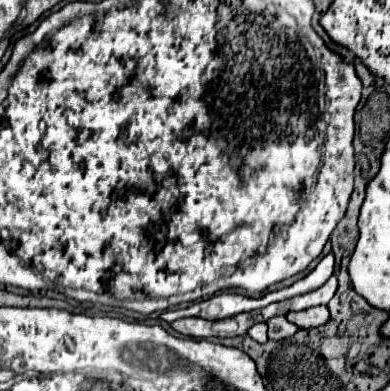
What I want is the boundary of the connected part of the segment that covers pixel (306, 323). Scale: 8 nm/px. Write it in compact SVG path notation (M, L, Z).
M316 306L316 308L308 308L308 310L302 310L302 312L290 312L286 316L292 324L296 324L298 328L318 328L318 326L324 326L328 320L330 320L330 314L328 314L328 308L326 306Z

